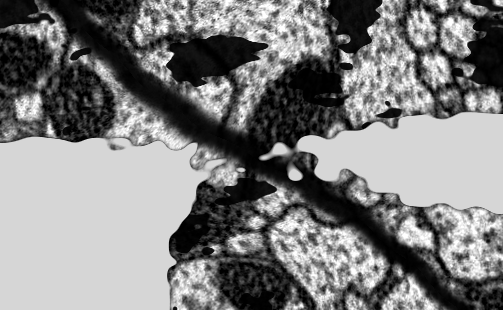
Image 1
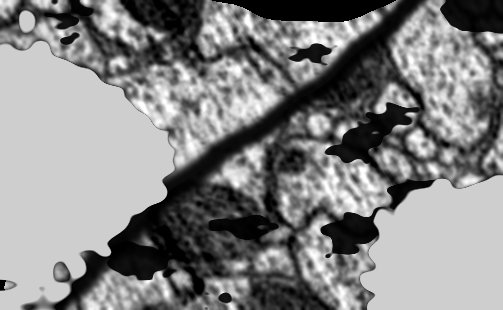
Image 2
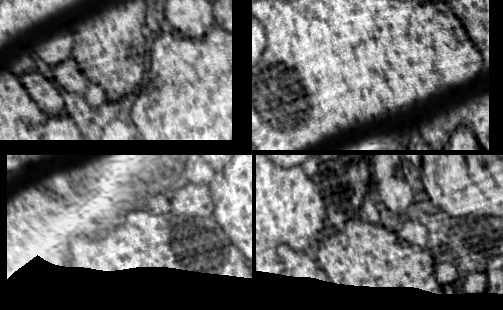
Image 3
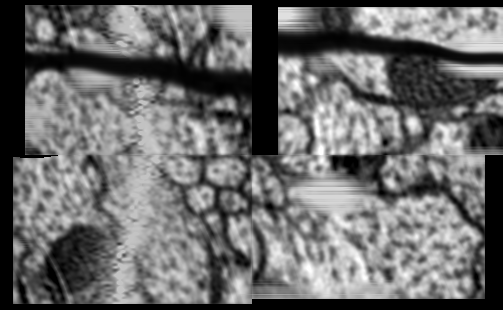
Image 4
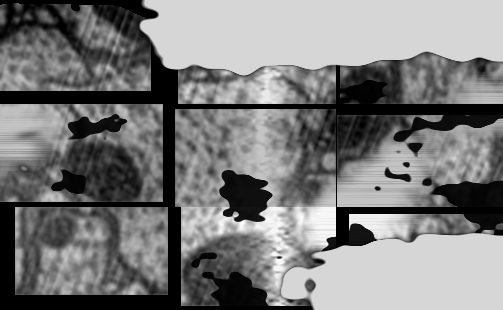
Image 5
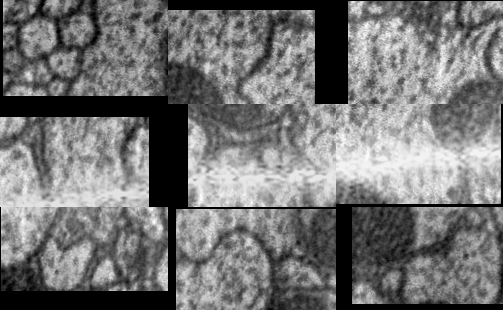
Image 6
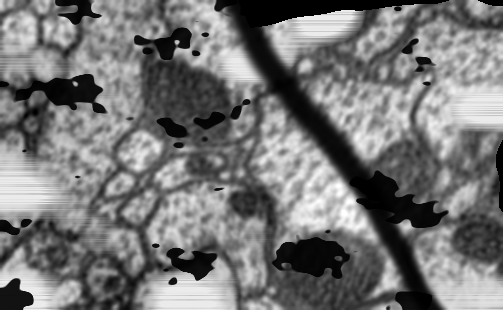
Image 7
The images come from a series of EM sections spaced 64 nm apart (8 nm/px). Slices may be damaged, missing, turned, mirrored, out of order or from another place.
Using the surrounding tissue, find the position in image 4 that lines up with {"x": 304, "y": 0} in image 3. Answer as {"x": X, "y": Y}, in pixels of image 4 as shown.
{"x": 297, "y": 208}

